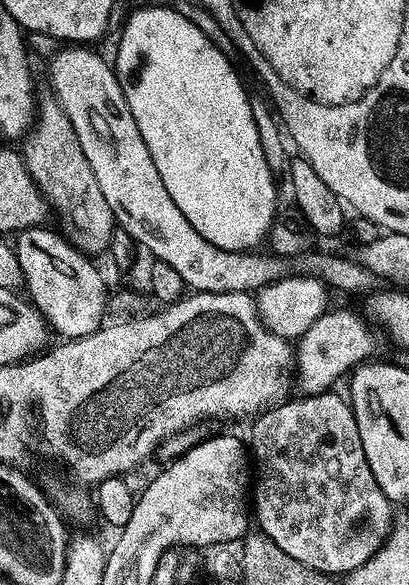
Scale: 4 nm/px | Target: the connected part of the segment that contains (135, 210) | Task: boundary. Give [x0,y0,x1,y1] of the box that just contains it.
[51,47,376,294]

